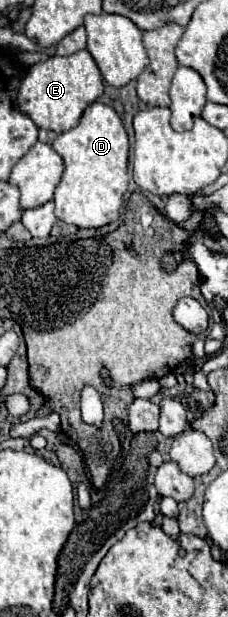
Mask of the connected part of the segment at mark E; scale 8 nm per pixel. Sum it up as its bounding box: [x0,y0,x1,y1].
[17,50,103,134]

